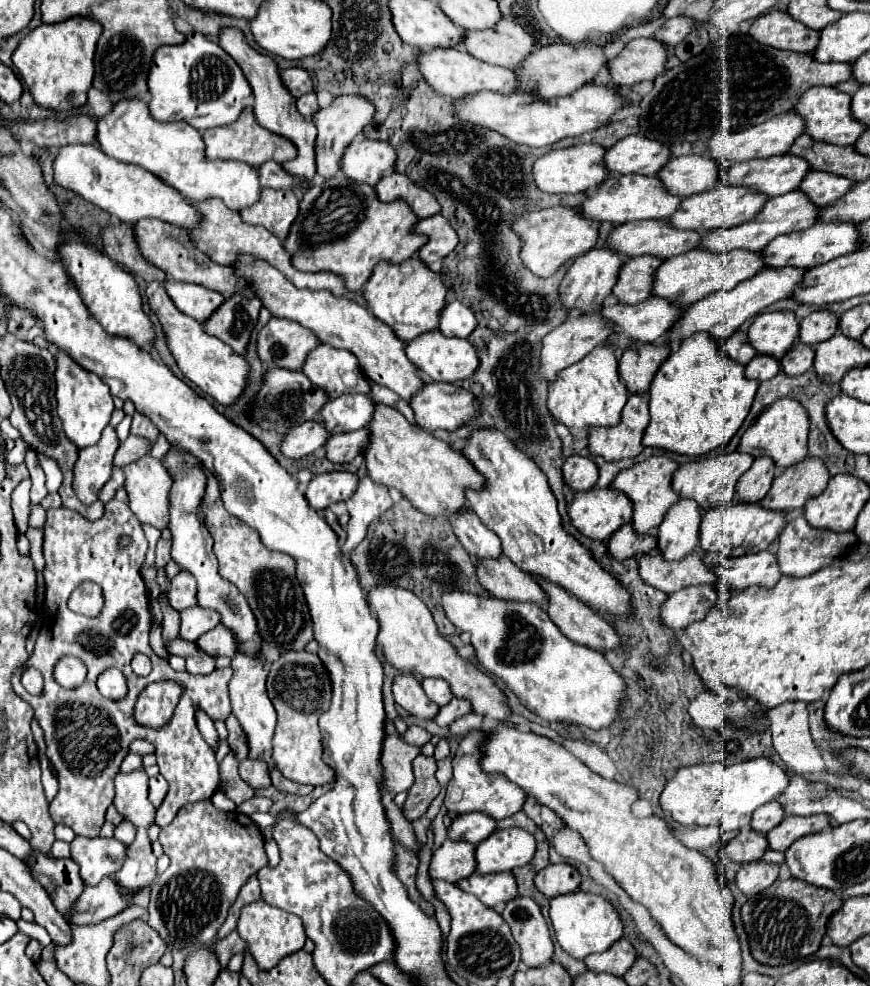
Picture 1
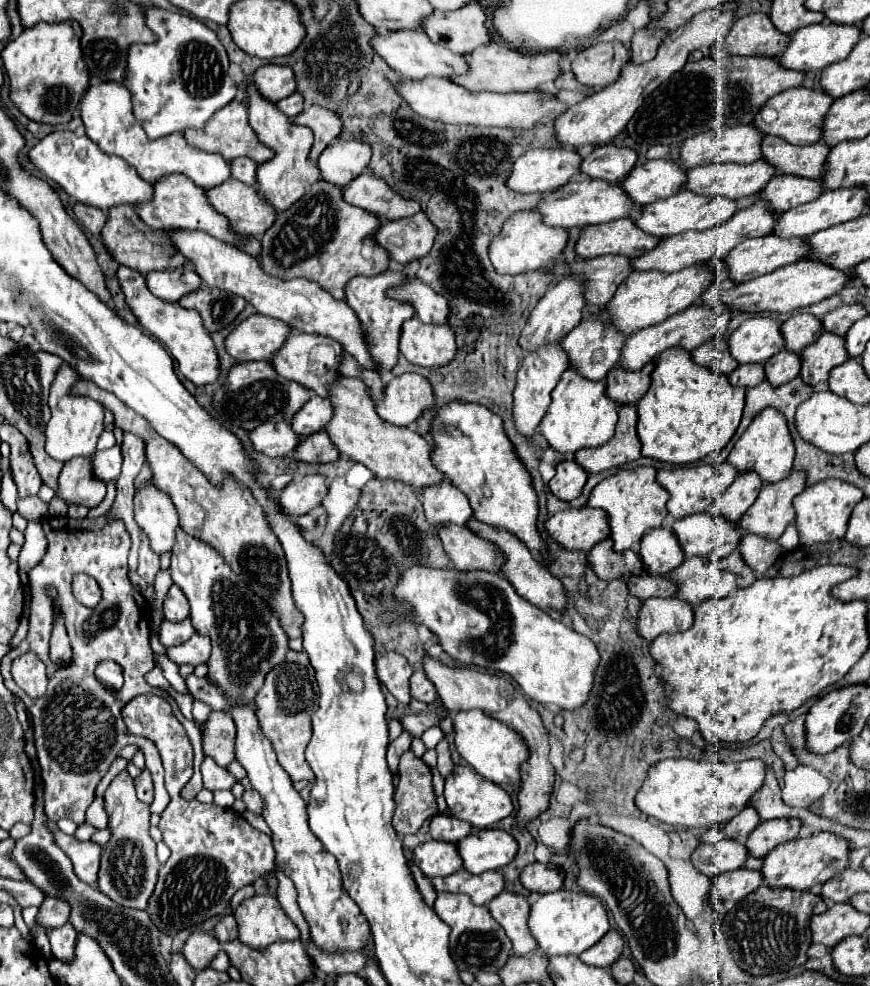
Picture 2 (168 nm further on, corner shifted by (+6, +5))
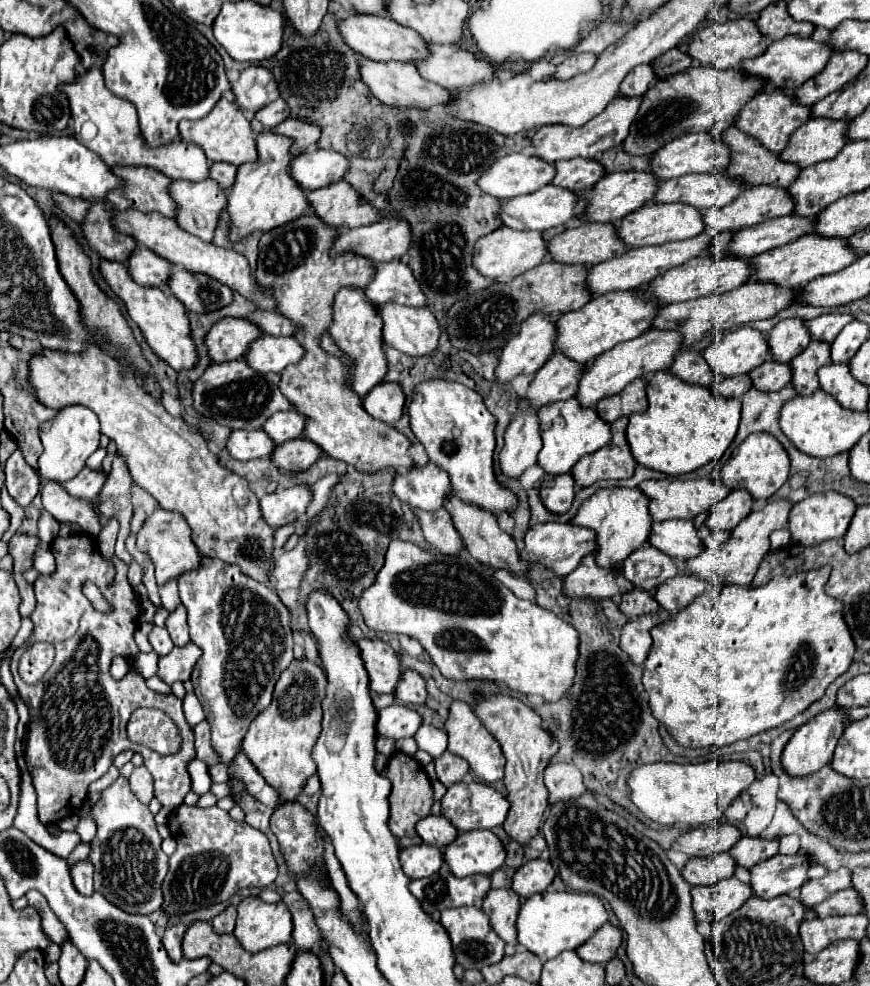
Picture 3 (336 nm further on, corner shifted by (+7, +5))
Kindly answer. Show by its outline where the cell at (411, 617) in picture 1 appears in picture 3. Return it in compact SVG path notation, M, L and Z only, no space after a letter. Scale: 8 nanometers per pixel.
M508 695L490 697L488 701L480 701L476 705L476 713L486 725L486 729L498 739L506 755L504 785L508 791L506 799L510 801L510 811L502 827L510 839L526 845L540 831L540 821L548 807L548 789L544 785L544 769L550 763L550 759L556 755L558 743L548 731L542 729L542 719L538 717L538 713L516 697L508 697Z

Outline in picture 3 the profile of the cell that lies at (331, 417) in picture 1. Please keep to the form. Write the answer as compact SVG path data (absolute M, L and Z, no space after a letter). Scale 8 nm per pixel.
M278 411L278 413L274 413L274 417L270 417L266 421L266 425L262 429L266 431L266 435L270 439L274 439L276 445L280 445L288 439L300 437L304 425L306 425L306 419L302 415L298 415L296 411Z

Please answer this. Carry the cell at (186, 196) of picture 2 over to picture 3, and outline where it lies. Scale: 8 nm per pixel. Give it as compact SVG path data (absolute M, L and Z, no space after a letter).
M116 165L110 171L124 181L122 189L114 189L114 193L106 195L110 205L114 205L120 211L134 207L142 213L158 211L164 217L174 217L176 207L174 207L174 201L170 201L172 197L168 195L170 179L166 175L150 167Z

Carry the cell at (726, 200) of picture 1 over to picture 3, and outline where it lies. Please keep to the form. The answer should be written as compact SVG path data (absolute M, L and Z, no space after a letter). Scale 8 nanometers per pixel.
M646 203L638 211L632 211L630 215L622 217L616 223L616 233L624 241L626 247L646 247L646 245L662 245L668 241L682 241L692 239L704 231L702 215L698 209L682 203Z

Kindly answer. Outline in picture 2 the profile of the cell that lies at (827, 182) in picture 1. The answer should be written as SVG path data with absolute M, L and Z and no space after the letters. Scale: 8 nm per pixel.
M777 175L757 195L757 199L765 199L773 211L785 213L787 209L793 209L795 205L815 201L821 193L823 193L823 185L819 185L819 179Z

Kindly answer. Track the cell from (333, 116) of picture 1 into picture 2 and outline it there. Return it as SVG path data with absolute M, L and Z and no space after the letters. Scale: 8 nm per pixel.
M311 105L311 107L303 109L303 113L299 113L293 121L297 125L305 125L305 127L313 129L313 133L315 133L315 143L309 153L309 161L317 161L319 153L323 153L323 149L331 141L335 141L343 129L341 117L335 111L327 111L319 105Z

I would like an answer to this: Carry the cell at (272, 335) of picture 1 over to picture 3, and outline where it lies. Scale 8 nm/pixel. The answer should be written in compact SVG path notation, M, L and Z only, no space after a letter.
M222 317L204 335L204 345L208 349L212 363L222 363L232 359L242 359L250 343L260 335L262 331L248 319Z

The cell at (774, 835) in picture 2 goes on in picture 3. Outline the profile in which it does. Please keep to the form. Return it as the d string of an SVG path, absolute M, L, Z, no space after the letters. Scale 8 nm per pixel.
M744 837L730 849L730 855L734 857L736 865L746 867L746 869L758 865L760 861L774 857L776 853L778 853L778 839L766 841L766 839Z

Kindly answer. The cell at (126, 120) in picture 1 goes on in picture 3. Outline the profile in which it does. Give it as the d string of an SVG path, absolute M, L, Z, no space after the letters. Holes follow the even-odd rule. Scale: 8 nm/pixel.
M88 69L86 73L80 73L74 83L66 83L58 87L70 101L70 111L74 119L74 137L94 151L98 157L104 159L104 163L110 165L134 165L134 167L152 167L160 173L164 173L170 179L188 179L188 181L202 181L208 177L208 161L204 157L204 151L194 145L186 143L182 139L176 139L170 145L164 147L148 147L146 141L142 141L142 133L138 129L138 117L134 113L134 105L130 101L116 97L112 91L106 89L102 81L102 71L100 69ZM92 121L98 127L98 135L90 141L84 141L80 137L80 127L82 123Z

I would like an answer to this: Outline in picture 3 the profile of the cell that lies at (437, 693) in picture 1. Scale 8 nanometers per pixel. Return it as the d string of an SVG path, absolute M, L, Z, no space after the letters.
M404 669L398 681L398 687L394 691L396 699L400 699L406 705L424 705L426 701L426 681L420 673L412 669Z

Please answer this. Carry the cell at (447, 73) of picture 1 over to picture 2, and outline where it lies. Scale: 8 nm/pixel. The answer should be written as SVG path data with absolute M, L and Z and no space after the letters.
M423 29L417 31L391 31L391 33L379 33L371 45L375 47L375 51L387 61L387 65L391 65L391 69L395 69L403 79L419 79L419 77L453 77L459 73L467 73L467 61L463 55L451 53L451 49L443 49L441 45L435 45L427 33Z

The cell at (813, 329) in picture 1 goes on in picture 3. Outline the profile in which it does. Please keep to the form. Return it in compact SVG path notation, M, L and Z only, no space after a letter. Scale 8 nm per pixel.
M782 319L770 333L770 355L778 363L790 363L810 343L810 333L802 319Z

